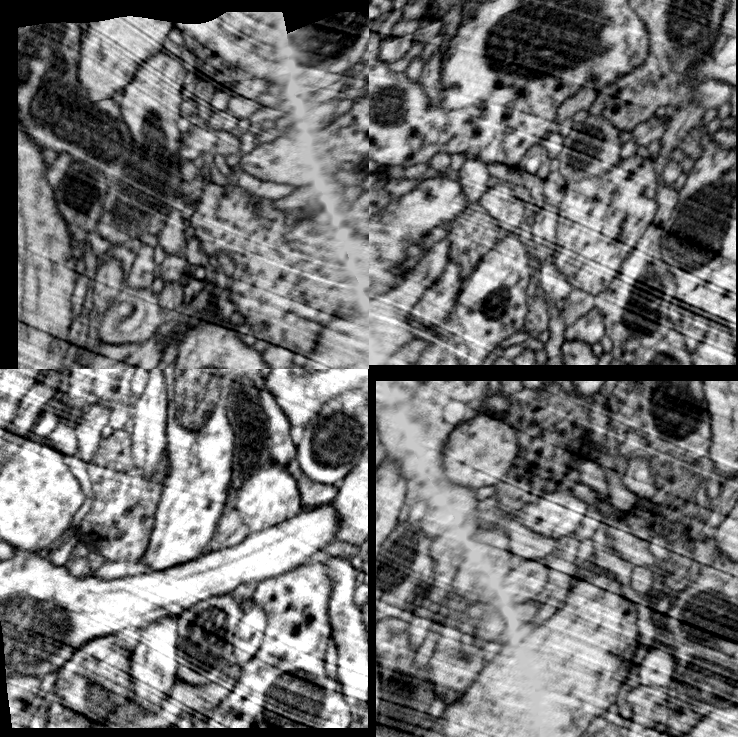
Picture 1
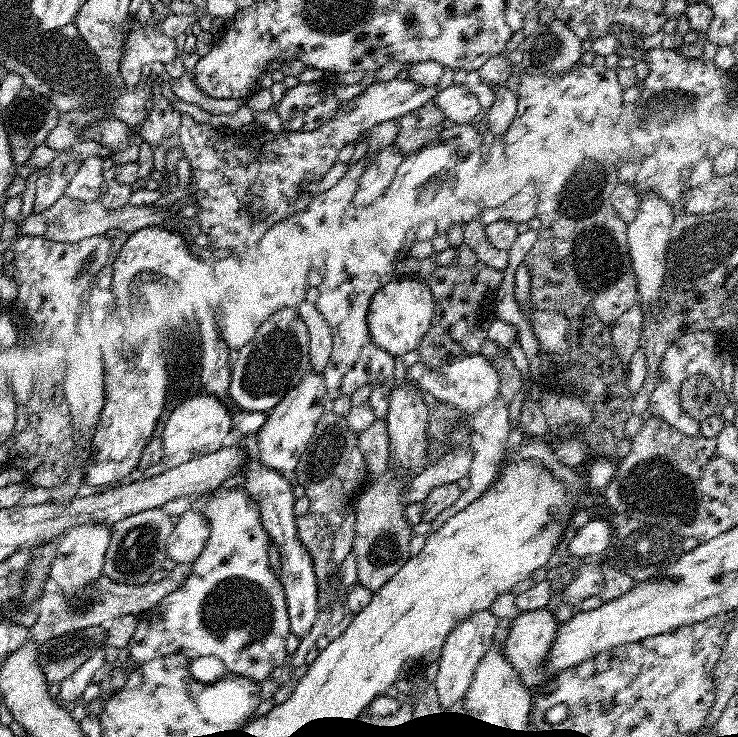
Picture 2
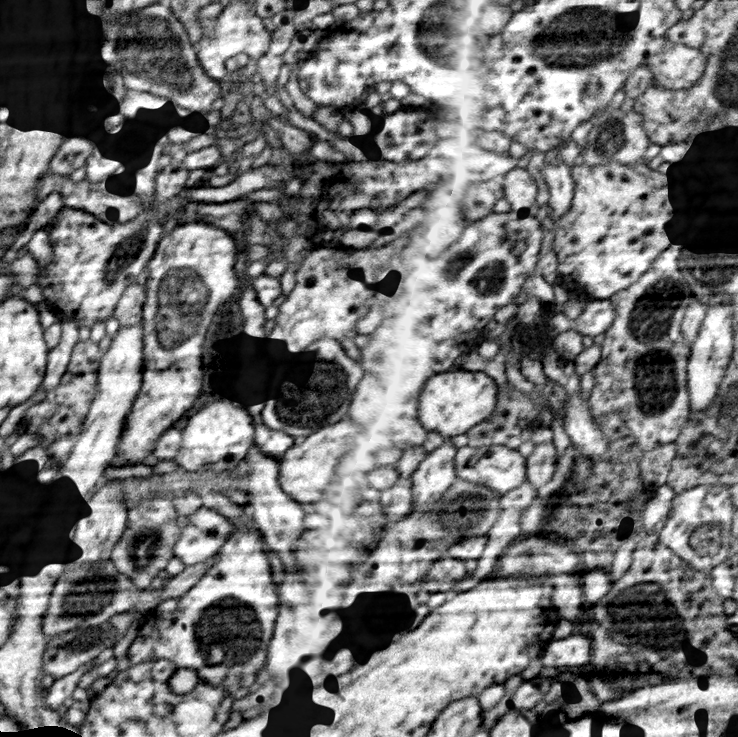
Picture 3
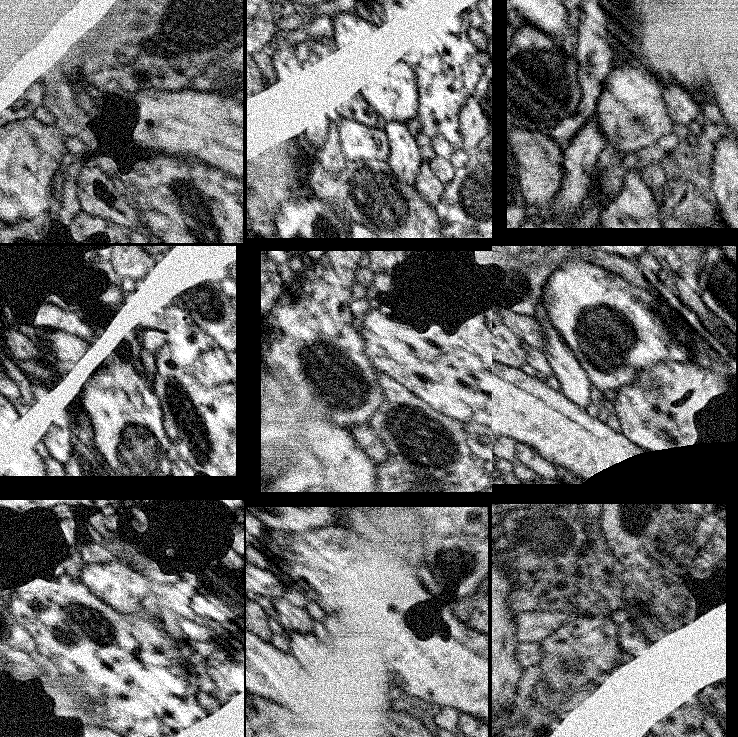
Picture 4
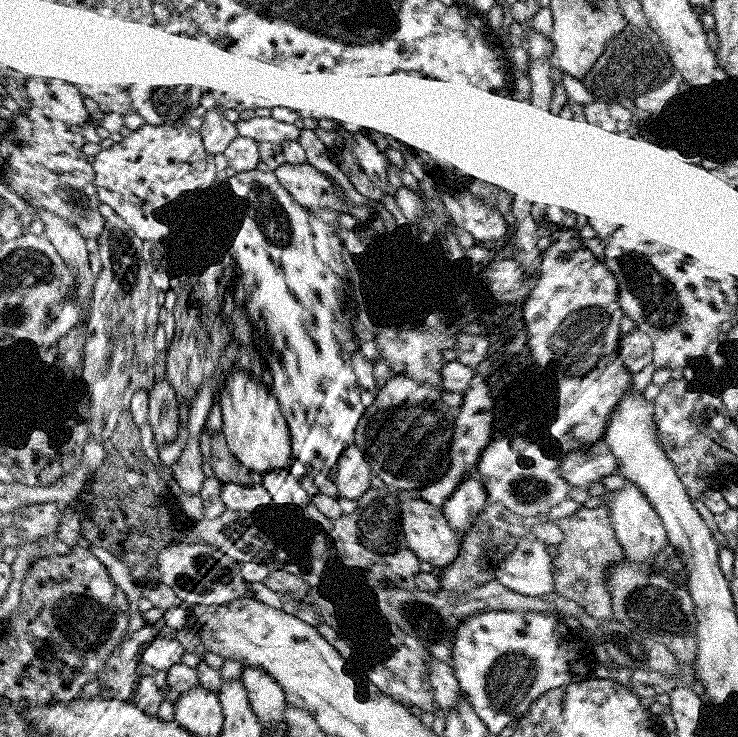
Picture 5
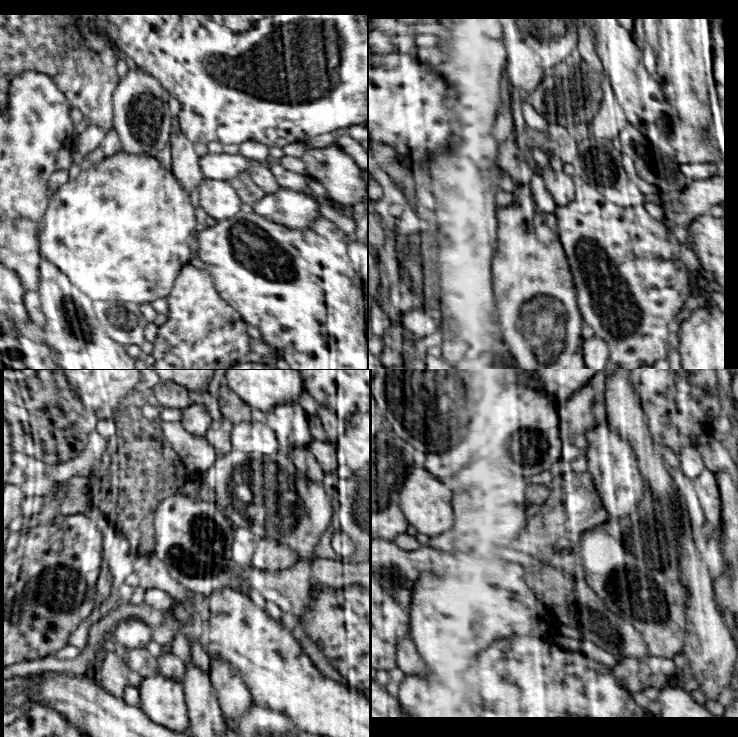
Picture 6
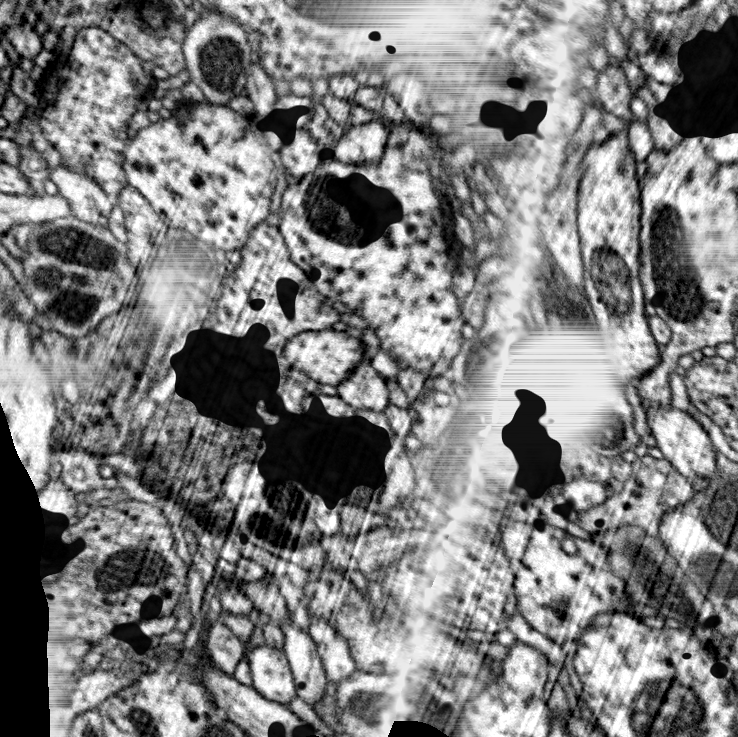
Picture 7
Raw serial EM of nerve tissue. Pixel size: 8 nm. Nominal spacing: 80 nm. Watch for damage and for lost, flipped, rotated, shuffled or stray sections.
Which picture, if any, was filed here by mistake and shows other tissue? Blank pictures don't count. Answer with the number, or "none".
none

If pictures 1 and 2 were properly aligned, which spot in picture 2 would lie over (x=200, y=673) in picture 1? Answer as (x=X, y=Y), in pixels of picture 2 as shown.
(x=127, y=579)

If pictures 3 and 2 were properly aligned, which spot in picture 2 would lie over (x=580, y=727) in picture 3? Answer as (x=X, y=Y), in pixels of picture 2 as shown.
(x=612, y=605)

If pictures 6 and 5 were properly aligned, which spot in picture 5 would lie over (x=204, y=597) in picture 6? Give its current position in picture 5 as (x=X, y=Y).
(x=223, y=610)

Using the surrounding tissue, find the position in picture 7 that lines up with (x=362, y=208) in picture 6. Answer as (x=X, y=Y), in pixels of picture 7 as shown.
(x=440, y=135)

